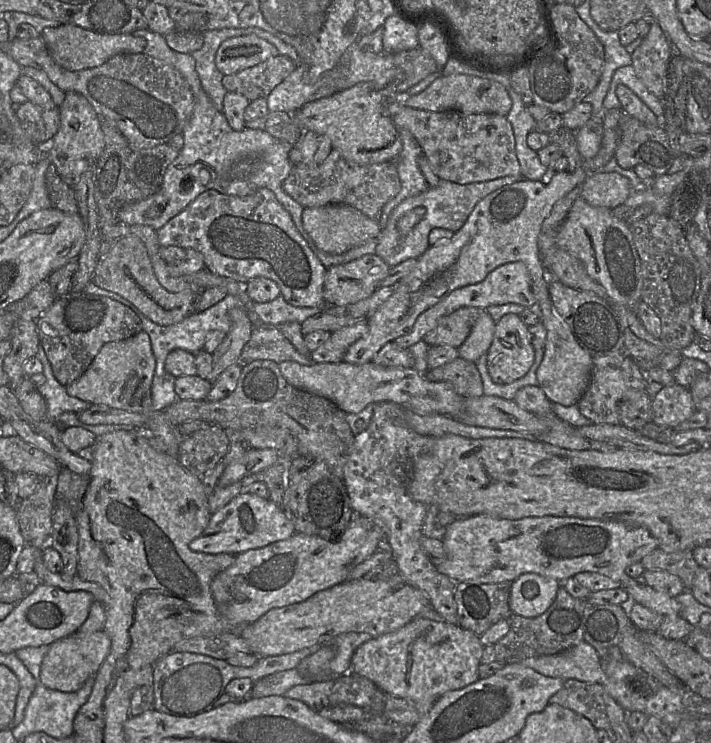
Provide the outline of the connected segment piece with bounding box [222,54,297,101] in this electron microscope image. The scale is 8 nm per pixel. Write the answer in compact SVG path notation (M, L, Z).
M279 54L253 67L224 75L222 82L227 91L242 94L248 100L254 101L266 98L296 66L289 57Z

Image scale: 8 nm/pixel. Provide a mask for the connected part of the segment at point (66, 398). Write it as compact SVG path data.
M39 344L35 357L42 363L42 374L46 379L45 383L36 388L46 401L46 420L55 422L59 428L60 426L62 428L71 426L83 427L94 433L97 437L116 430L131 430L134 427L117 424L91 425L80 421L76 413L88 409L91 404L70 396L66 391L66 387L56 380L41 344Z

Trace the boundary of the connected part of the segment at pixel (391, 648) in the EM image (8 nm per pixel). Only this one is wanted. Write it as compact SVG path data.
M415 617L400 629L381 635L361 644L351 659L351 671L372 681L381 691L392 696L415 701L417 704L434 705L448 691L464 688L479 678L478 668L484 646L480 638L458 624Z

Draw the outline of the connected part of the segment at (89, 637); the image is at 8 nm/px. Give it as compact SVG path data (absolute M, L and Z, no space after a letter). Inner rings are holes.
M79 631L49 645L43 658L38 682L53 690L75 692L85 681L95 675L110 652L111 640L103 631L80 633Z

